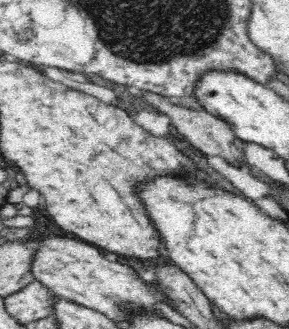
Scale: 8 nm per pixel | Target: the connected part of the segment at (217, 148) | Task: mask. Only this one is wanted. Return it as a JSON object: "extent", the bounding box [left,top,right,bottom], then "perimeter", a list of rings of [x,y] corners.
{"extent":[143,92,246,168],"perimeter":[[[150,92],[144,93],[143,98],[146,98],[155,109],[158,109],[159,113],[166,114],[172,121],[172,124],[182,134],[184,138],[184,144],[192,149],[198,150],[206,158],[208,157],[220,157],[224,159],[226,163],[234,165],[240,168],[246,166],[244,163],[239,162],[238,159],[232,156],[230,146],[234,144],[236,136],[230,126],[220,118],[202,110],[188,110],[188,108],[178,108],[175,104],[172,104],[168,97],[152,94]]]}

